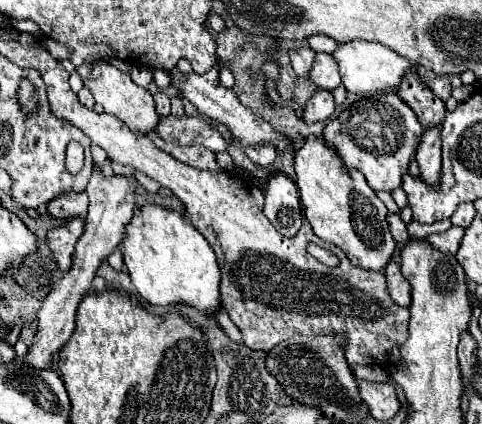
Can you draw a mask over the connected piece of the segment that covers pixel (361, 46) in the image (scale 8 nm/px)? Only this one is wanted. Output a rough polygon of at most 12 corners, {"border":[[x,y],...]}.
{"border":[[365,40],[335,52],[349,92],[395,88],[419,66]]}

